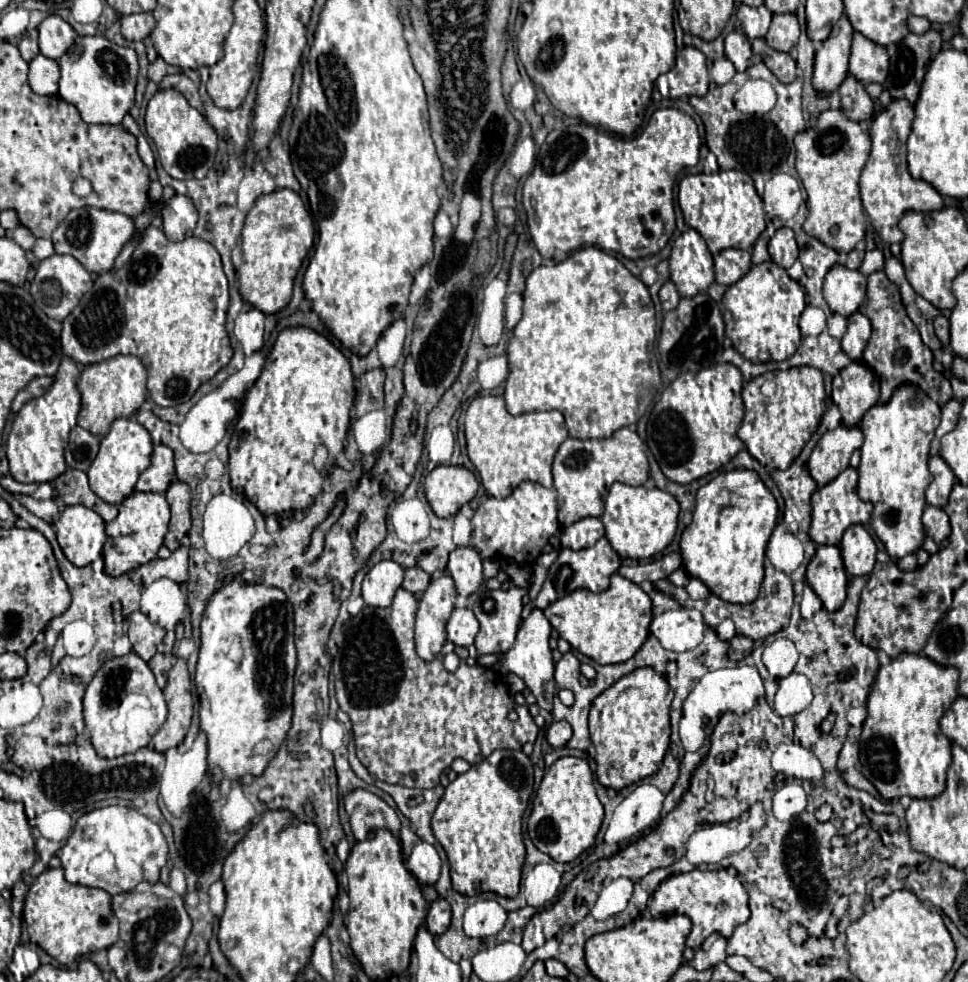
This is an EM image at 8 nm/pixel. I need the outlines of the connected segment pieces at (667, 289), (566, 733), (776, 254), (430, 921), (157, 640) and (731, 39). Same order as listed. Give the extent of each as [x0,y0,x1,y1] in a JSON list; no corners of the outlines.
[[659,280,679,310],[545,722,571,748],[769,228,797,268],[425,898,451,936],[129,610,165,662],[725,30,755,72]]

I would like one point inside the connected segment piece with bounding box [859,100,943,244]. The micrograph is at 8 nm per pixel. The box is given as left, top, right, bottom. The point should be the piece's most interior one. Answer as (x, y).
(887, 191)

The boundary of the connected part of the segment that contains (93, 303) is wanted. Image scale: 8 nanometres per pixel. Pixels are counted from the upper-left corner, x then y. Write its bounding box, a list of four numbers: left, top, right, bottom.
[61,226,233,406]

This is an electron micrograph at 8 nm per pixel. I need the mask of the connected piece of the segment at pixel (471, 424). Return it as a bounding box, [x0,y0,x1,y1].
[465,396,567,498]

